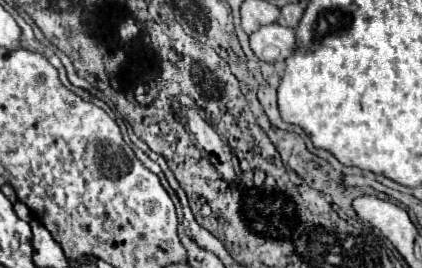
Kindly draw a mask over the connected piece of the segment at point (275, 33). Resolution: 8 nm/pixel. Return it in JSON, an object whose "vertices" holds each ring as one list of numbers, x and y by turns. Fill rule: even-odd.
{"vertices":[[270,23,250,35,250,47,260,61,284,63,296,49,294,29]]}

